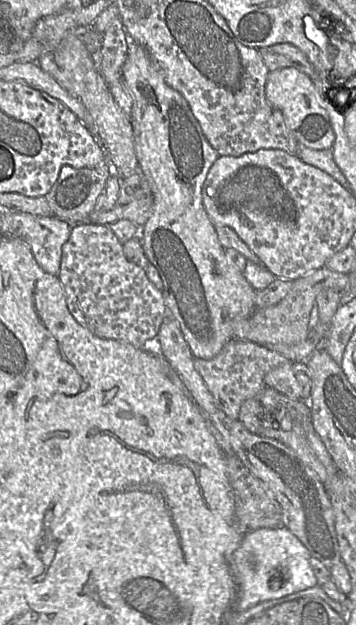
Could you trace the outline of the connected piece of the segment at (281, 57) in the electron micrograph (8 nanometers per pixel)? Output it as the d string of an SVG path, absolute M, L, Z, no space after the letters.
M280 43L258 49L270 72L292 67L309 76L314 81L314 69L306 55L289 43Z

